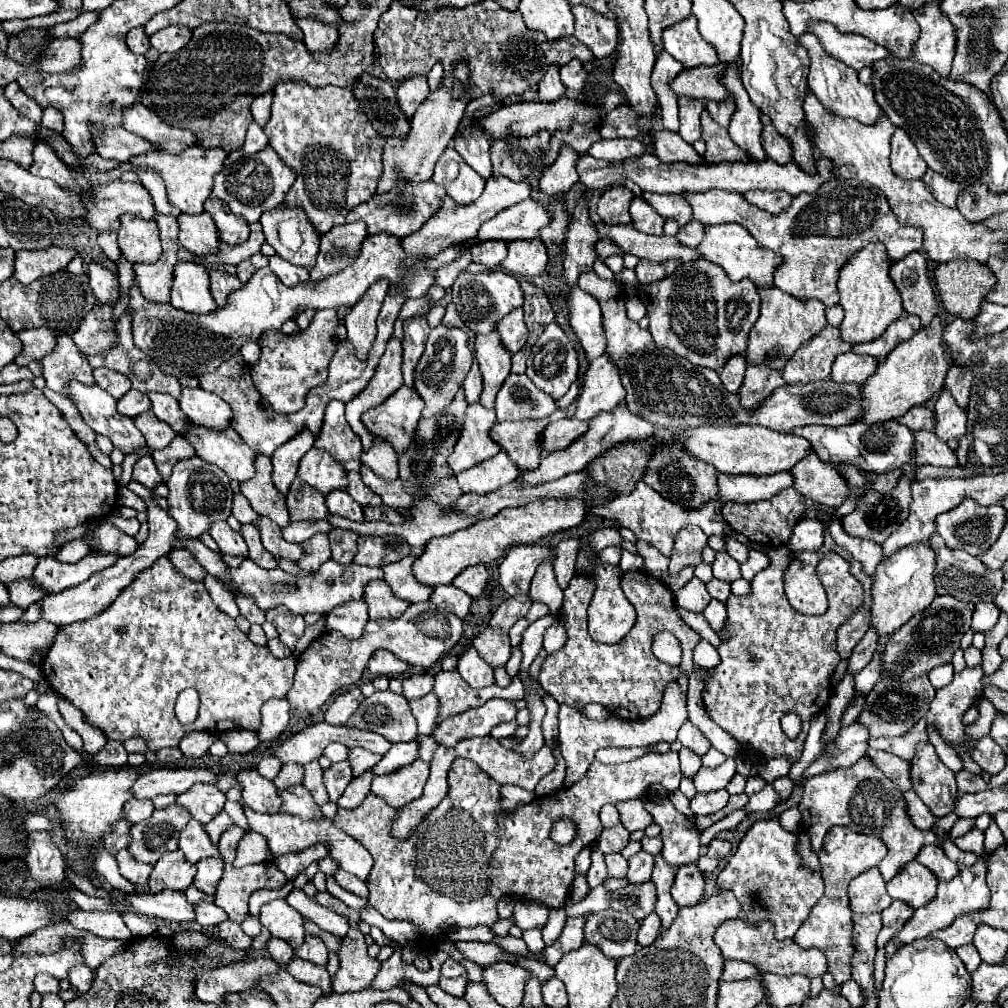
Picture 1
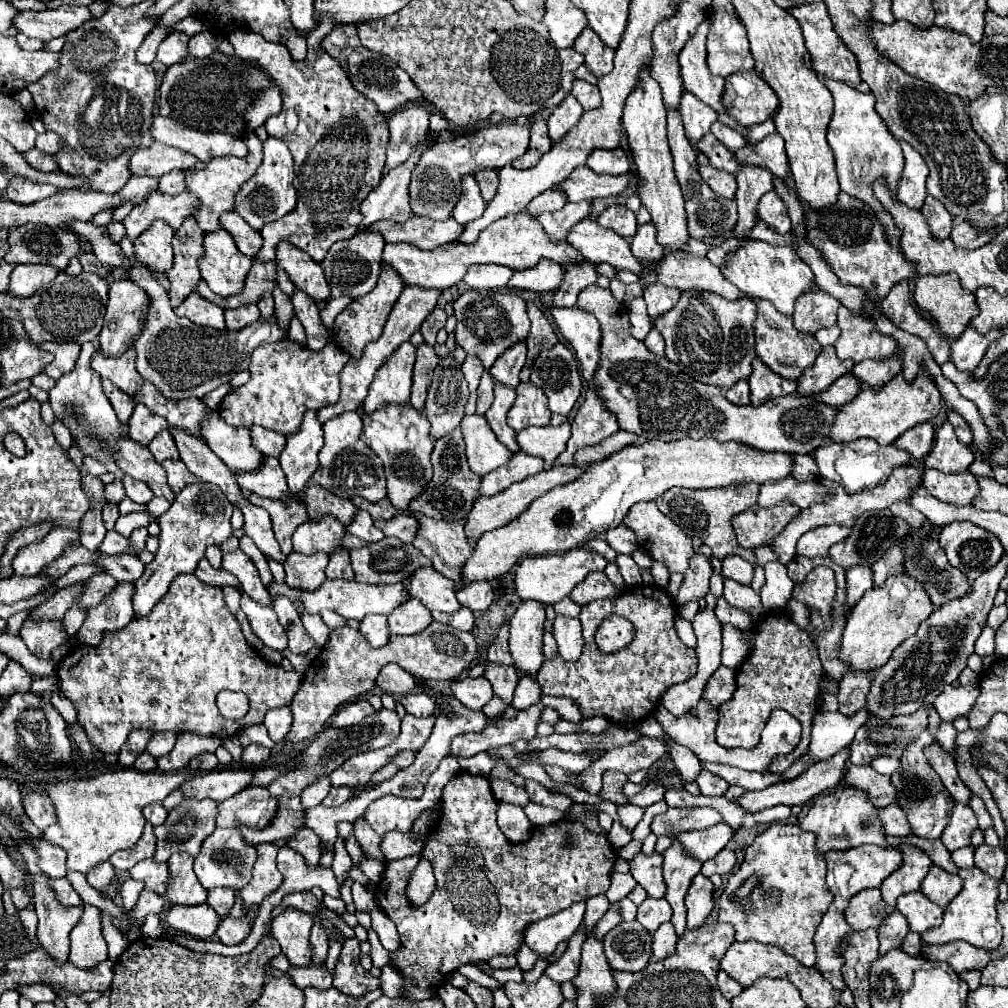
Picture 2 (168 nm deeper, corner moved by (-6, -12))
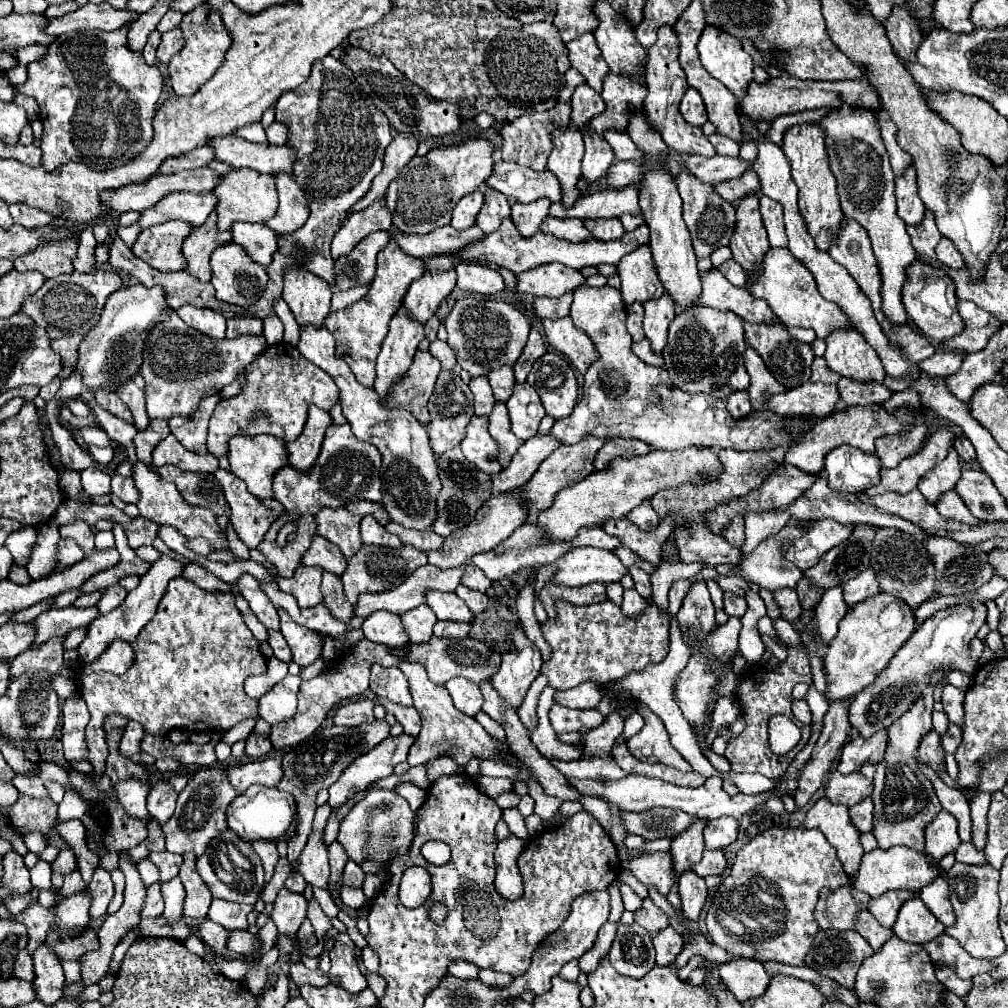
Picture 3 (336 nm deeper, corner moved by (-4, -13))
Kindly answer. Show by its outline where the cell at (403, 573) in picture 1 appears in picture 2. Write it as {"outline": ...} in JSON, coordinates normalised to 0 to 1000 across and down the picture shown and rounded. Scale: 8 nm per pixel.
{"outline":[[[430,563],[414,564],[406,574],[406,590],[420,596],[426,606],[439,606],[451,608],[457,604],[455,596],[451,594],[451,578]]]}

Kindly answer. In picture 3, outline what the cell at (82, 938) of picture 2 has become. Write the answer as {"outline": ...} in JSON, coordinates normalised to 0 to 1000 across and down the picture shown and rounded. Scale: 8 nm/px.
{"outline":[[[64,952],[63,962],[66,974],[80,974],[80,952]]]}

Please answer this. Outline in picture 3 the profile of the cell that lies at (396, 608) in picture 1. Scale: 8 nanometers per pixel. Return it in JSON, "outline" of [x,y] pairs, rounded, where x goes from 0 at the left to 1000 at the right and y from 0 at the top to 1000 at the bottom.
{"outline":[[[418,599],[418,601],[398,609],[398,617],[406,631],[406,637],[412,639],[412,637],[424,637],[428,633],[434,611],[430,609],[430,605],[426,605],[424,599]]]}

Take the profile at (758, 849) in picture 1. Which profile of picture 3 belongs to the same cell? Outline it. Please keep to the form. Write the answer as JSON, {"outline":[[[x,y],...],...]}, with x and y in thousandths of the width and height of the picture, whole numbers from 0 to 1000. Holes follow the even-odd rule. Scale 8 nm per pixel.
{"outline":[[[761,821],[731,845],[723,869],[711,881],[701,903],[703,929],[725,948],[799,958],[799,946],[813,925],[807,907],[813,885],[816,881],[830,883],[838,877],[842,877],[842,869],[830,853],[828,841],[813,823]],[[731,923],[745,927],[747,933],[739,933]]]}

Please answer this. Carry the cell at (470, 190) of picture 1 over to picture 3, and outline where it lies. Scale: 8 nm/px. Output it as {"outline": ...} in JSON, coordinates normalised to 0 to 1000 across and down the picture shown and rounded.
{"outline":[[[471,188],[469,192],[457,196],[449,208],[449,216],[447,216],[447,224],[453,228],[461,228],[465,224],[471,222],[471,216],[475,212],[479,204],[479,192],[475,188]]]}

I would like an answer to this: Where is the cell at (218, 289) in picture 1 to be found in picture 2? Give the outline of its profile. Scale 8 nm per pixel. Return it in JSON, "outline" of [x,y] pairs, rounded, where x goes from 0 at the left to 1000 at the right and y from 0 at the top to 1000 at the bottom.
{"outline":[[[241,303],[235,307],[223,309],[223,318],[225,318],[227,328],[237,328],[237,326],[241,326],[241,324],[245,324],[257,316],[259,316],[259,313],[257,313],[255,303]]]}

